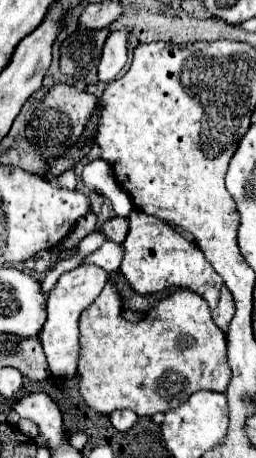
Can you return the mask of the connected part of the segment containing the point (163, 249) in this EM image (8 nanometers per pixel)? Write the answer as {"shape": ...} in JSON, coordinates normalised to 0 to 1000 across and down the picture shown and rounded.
{"shape":[[[523,456],[500,469],[508,500],[492,513],[484,539],[484,566],[469,574],[469,596],[500,609],[508,627],[531,640],[609,640],[648,627],[734,627],[758,640],[773,640],[820,670],[836,705],[883,723],[891,701],[906,701],[906,644],[891,631],[875,631],[875,614],[844,605],[844,592],[828,579],[797,570],[797,552],[766,544],[766,531],[719,522],[703,509],[688,509],[656,487],[633,487],[609,474],[578,474],[570,465],[547,465]]]}

